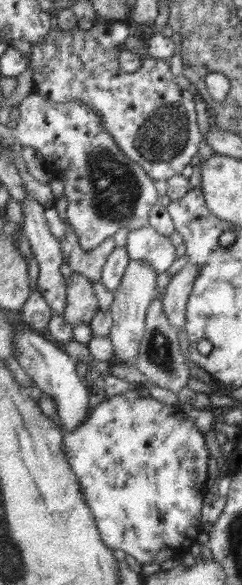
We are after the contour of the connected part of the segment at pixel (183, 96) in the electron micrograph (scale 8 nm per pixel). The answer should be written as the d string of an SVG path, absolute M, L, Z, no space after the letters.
M96 20L88 31L82 31L77 26L70 31L48 31L46 38L30 44L33 92L56 104L72 100L86 104L102 118L101 125L130 161L140 166L150 180L166 181L168 177L180 175L186 165L193 164L198 143L203 140L195 122L193 93L188 89L182 91L172 82L168 63L149 56L144 57L143 67L134 73L120 70L115 47L124 43L128 36L128 25L119 20Z

